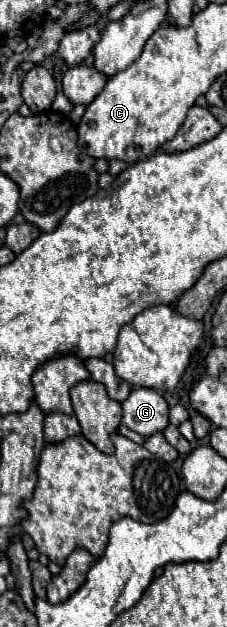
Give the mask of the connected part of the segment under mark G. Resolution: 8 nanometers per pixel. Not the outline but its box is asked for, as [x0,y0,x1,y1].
[122,387,168,437]

